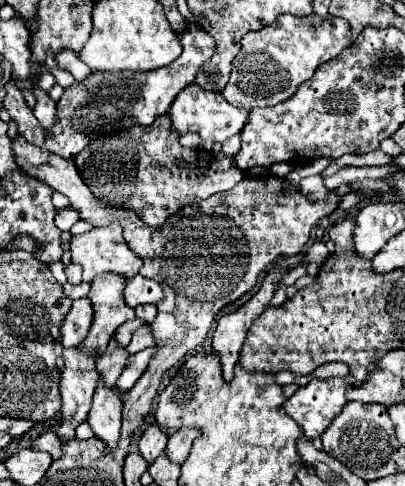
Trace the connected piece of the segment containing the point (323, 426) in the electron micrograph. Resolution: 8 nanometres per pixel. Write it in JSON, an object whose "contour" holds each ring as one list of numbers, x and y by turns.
{"contour":[[312,379,284,401,284,411,302,427,308,439,320,437,346,405,346,379]]}

